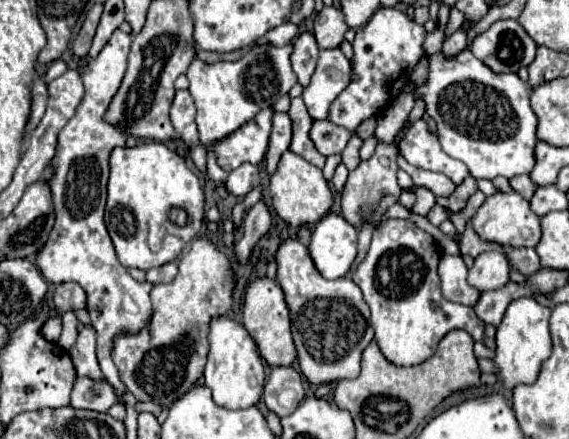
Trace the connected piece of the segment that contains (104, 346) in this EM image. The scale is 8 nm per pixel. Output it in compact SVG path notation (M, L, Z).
M117 29L109 43L97 57L87 57L87 67L81 73L85 85L85 97L75 117L61 129L57 155L51 161L53 177L49 181L53 193L53 205L57 213L55 227L49 241L37 253L37 267L49 283L77 281L87 293L87 311L91 325L97 331L97 359L105 379L111 383L117 397L127 393L127 387L119 379L119 371L111 359L113 339L117 335L135 335L151 319L151 283L135 281L127 269L117 261L113 241L105 227L105 201L109 179L109 155L115 147L125 145L123 133L103 121L103 113L117 93L127 69L131 37Z

